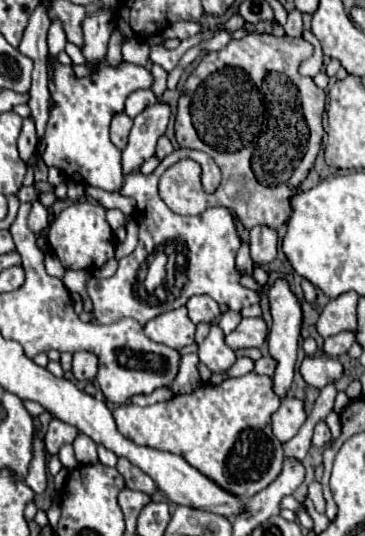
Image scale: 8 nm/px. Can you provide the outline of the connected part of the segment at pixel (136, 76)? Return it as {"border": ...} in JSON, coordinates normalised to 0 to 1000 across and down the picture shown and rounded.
{"border":[[[332,116],[321,127],[310,123],[277,123],[271,134],[255,134],[244,142],[211,146],[200,134],[200,123],[156,123],[145,142],[134,146],[134,228],[123,243],[123,284],[118,299],[129,310],[151,310],[167,317],[167,325],[189,336],[205,336],[216,343],[260,347],[277,354],[326,354],[337,343],[337,321],[326,317],[332,302],[332,280],[299,261],[299,228],[315,213],[337,209],[342,187],[359,172],[381,164],[408,164],[419,157],[419,138],[397,123]]]}

